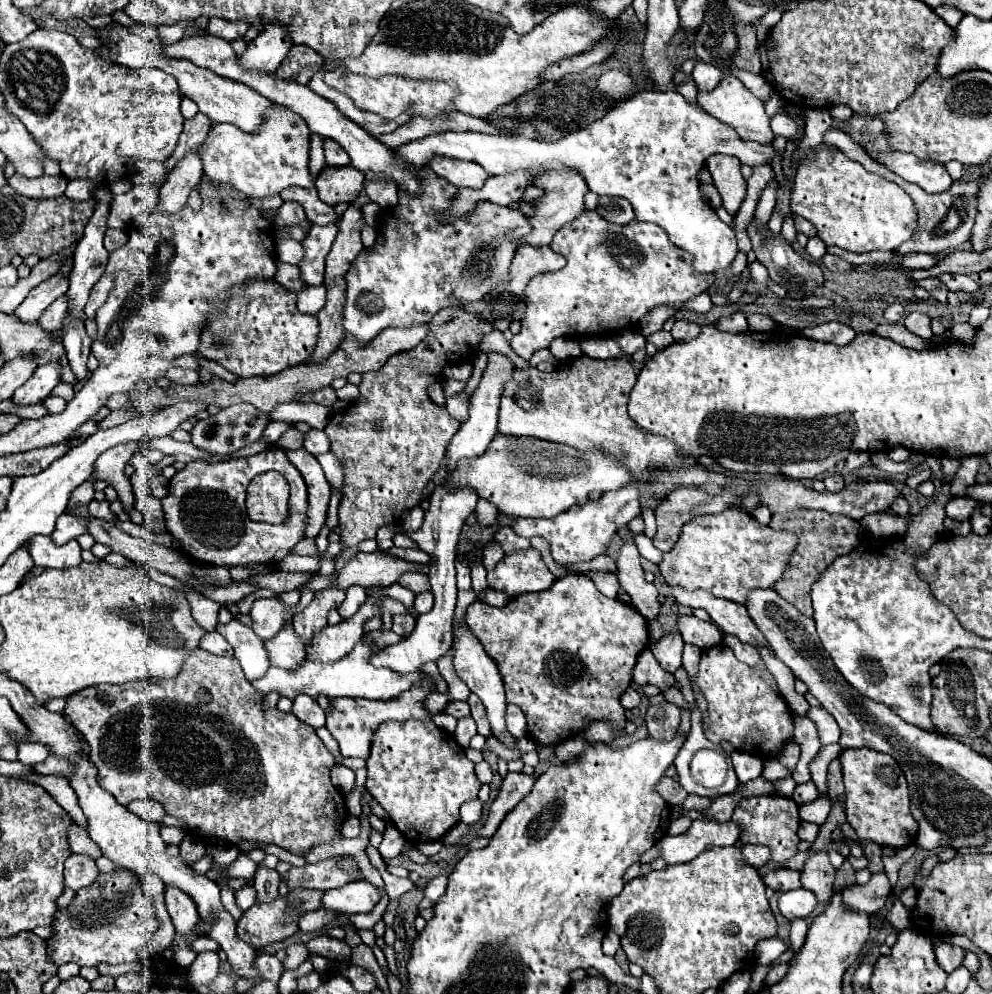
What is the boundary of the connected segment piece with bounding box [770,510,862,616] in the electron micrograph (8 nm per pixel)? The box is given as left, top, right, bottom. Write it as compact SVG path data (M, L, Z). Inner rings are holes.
M790 510L788 514L774 514L770 526L774 530L792 530L798 534L798 548L790 556L790 562L784 570L784 576L776 582L774 590L788 602L792 602L802 614L812 616L812 584L820 574L834 562L834 558L850 554L862 536L862 528L856 520L842 514L828 514L824 510Z

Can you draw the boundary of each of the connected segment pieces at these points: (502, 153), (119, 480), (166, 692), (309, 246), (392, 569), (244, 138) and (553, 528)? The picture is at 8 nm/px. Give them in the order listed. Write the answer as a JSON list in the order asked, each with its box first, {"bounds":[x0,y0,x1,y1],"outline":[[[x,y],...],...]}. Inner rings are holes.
[{"bounds":[396,90,776,274],"outline":[[[674,90],[638,92],[612,108],[604,118],[556,142],[540,142],[510,134],[446,132],[402,144],[396,152],[416,168],[424,166],[432,156],[442,154],[476,162],[492,176],[516,170],[524,170],[532,176],[552,170],[578,172],[592,192],[624,196],[630,200],[636,220],[652,222],[666,230],[672,244],[694,256],[692,266],[702,274],[714,274],[728,268],[738,254],[734,230],[700,198],[696,176],[704,168],[704,162],[716,152],[732,154],[748,166],[770,164],[776,156],[770,144],[742,140],[730,126],[724,126],[704,110],[694,108]]]},{"bounds":[92,440,142,512],"outline":[[[142,440],[140,442],[128,442],[128,444],[118,444],[110,450],[106,450],[104,454],[100,454],[100,458],[96,460],[96,466],[94,466],[94,472],[92,476],[96,480],[106,480],[110,482],[116,492],[118,492],[118,498],[122,500],[124,504],[124,510],[128,512],[130,506],[134,504],[134,494],[132,494],[132,486],[130,486],[130,480],[126,478],[124,474],[124,466],[126,462],[130,460],[130,456],[140,450],[142,446]]]},{"bounds":[62,648,348,854],"outline":[[[202,648],[194,650],[188,660],[184,662],[180,674],[170,680],[140,680],[140,682],[126,682],[126,684],[100,684],[100,686],[90,686],[88,690],[80,690],[80,694],[66,698],[66,706],[62,712],[68,722],[84,736],[88,742],[88,758],[90,762],[98,768],[98,784],[108,790],[116,802],[122,806],[140,800],[140,798],[150,798],[156,800],[164,806],[166,814],[184,818],[186,824],[190,826],[192,834],[198,838],[206,840],[222,840],[222,842],[264,842],[264,844],[276,844],[280,848],[286,848],[294,854],[304,854],[316,844],[330,842],[340,834],[342,822],[348,818],[348,808],[344,804],[344,794],[332,786],[330,782],[330,768],[334,766],[332,754],[326,750],[322,740],[318,738],[316,730],[304,722],[300,722],[294,714],[280,712],[278,708],[262,710],[262,698],[252,690],[248,684],[240,664],[236,658],[224,658],[224,656],[214,656]]]},{"bounds":[298,224,338,286],"outline":[[[312,224],[308,236],[302,240],[304,258],[300,260],[298,270],[306,286],[320,286],[324,282],[324,260],[336,238],[336,232],[338,232],[336,224],[328,226]]]},{"bounds":[304,550,428,592],"outline":[[[380,550],[372,554],[358,552],[338,570],[338,574],[330,574],[330,576],[316,574],[304,586],[310,588],[312,592],[326,590],[326,588],[346,590],[350,586],[362,586],[362,588],[392,586],[396,584],[400,574],[416,572],[416,570],[422,570],[424,574],[428,574],[428,566],[416,566],[412,562],[382,554]]]},{"bounds":[202,106,312,196],"outline":[[[280,106],[264,114],[264,124],[256,134],[246,134],[234,124],[214,124],[202,146],[204,174],[216,182],[226,182],[248,196],[278,194],[286,186],[304,186],[304,178],[312,178],[308,170],[310,130],[306,122]]]},{"bounds":[512,484,640,564],"outline":[[[628,484],[622,490],[604,492],[598,502],[586,502],[582,506],[574,506],[572,510],[558,514],[556,518],[518,518],[512,528],[516,534],[524,538],[532,536],[544,536],[550,542],[552,556],[558,564],[572,564],[572,562],[584,562],[592,560],[598,554],[606,554],[606,548],[618,528],[628,524],[632,518],[640,514],[640,492],[636,484]]]}]

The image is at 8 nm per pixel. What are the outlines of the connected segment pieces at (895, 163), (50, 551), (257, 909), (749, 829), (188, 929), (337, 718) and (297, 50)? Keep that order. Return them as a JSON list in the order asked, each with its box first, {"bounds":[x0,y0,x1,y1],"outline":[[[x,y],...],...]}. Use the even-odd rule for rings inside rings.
[{"bounds":[878,152,952,192],"outline":[[[892,152],[892,154],[880,154],[878,160],[888,166],[894,174],[902,176],[908,182],[918,184],[926,192],[944,192],[952,186],[952,178],[944,164],[936,164],[926,158],[916,158],[914,154],[904,152]]]},{"bounds":[28,536,82,568],"outline":[[[36,536],[28,540],[28,550],[36,566],[42,568],[72,568],[82,562],[82,548],[76,540],[56,546],[50,536]]]},{"bounds":[238,888,322,950],"outline":[[[296,888],[290,890],[286,896],[278,896],[272,902],[256,902],[244,916],[238,920],[238,936],[250,944],[252,948],[260,950],[268,944],[286,940],[298,932],[298,920],[312,910],[322,908],[322,890],[312,890],[312,888]]]},{"bounds":[732,796,800,864],"outline":[[[752,796],[744,798],[738,808],[732,814],[732,820],[738,822],[742,834],[740,842],[742,844],[762,844],[768,846],[772,852],[772,862],[784,864],[786,860],[794,858],[798,854],[798,828],[800,828],[800,814],[798,814],[798,804],[792,798],[786,796]]]},{"bounds":[166,886,200,968],"outline":[[[172,886],[166,888],[166,906],[170,912],[172,924],[176,928],[170,950],[174,954],[174,960],[182,968],[188,968],[194,962],[194,958],[198,956],[190,946],[200,936],[198,934],[198,922],[200,922],[198,910],[196,910],[192,898],[188,898],[188,894],[184,894],[182,890],[176,890]]]},{"bounds":[326,686,430,758],"outline":[[[428,686],[408,690],[400,694],[400,698],[392,698],[388,702],[376,702],[376,700],[366,700],[366,698],[336,698],[332,700],[332,706],[326,714],[326,728],[330,734],[336,738],[340,744],[342,756],[350,758],[368,758],[370,754],[370,742],[372,734],[378,728],[378,724],[386,720],[410,720],[410,718],[430,718],[430,714],[422,708],[422,700],[430,694]]]},{"bounds":[278,46,324,84],"outline":[[[292,46],[284,62],[278,66],[278,78],[280,80],[292,80],[300,84],[308,84],[314,70],[318,70],[324,64],[324,58],[320,58],[312,48],[306,46]]]}]

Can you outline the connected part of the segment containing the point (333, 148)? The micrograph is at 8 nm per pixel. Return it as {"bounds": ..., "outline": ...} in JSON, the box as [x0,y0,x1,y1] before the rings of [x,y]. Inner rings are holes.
{"bounds":[324,138,350,166],"outline":[[[324,138],[324,154],[326,154],[328,166],[348,166],[350,164],[346,150],[338,142],[332,142],[330,138]]]}

